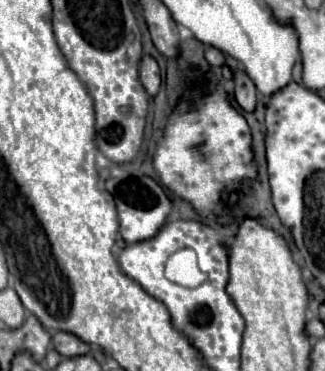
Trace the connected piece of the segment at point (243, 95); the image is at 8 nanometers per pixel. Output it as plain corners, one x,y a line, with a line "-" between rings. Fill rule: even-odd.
237,71
233,75
233,81
235,81
235,101
237,101
237,105
245,113
255,111
255,105
257,105
257,87
255,87
255,83
243,71

